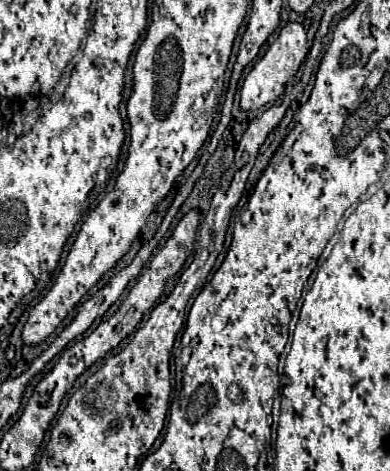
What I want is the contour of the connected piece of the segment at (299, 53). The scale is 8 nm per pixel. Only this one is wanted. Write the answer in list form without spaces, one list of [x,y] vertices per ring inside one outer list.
[[[287,23],[281,29],[277,41],[271,45],[271,49],[267,49],[267,53],[255,63],[255,67],[243,79],[243,85],[241,85],[241,109],[243,111],[257,111],[263,105],[267,105],[269,101],[275,101],[285,91],[285,85],[299,71],[301,61],[305,59],[307,51],[309,51],[309,45],[307,45],[307,33],[305,33],[303,25],[301,23]]]

